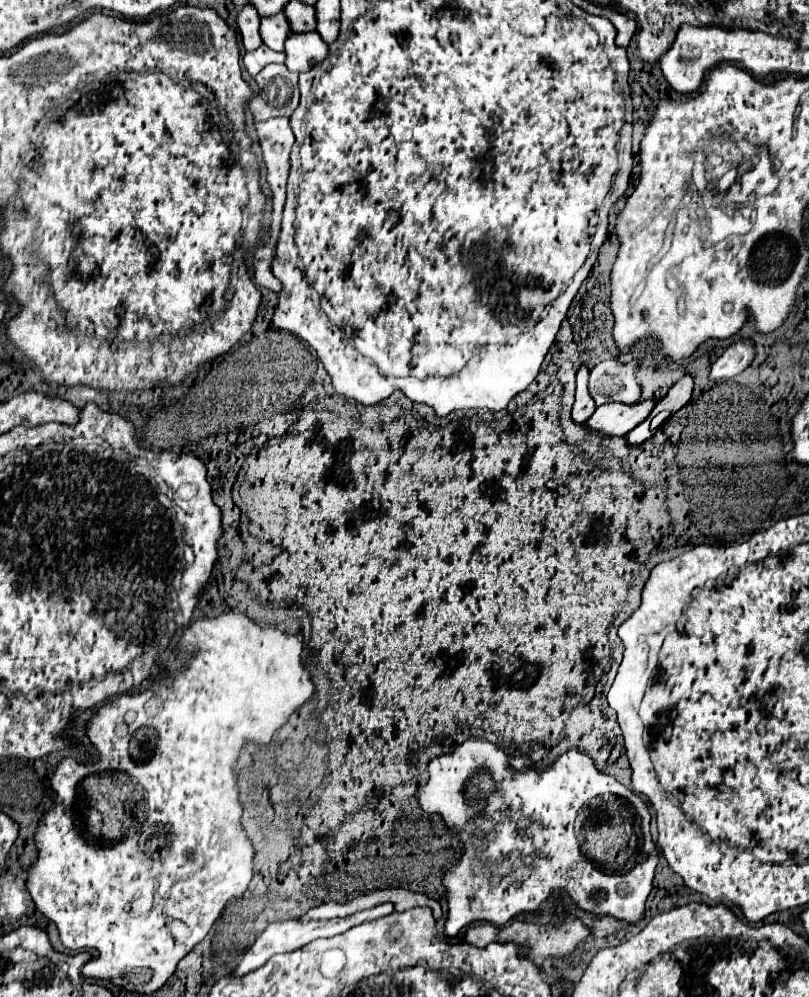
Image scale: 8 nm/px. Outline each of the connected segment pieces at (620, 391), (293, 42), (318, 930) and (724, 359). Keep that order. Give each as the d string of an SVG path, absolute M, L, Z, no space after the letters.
M616 359L602 361L590 371L590 395L596 405L604 405L608 401L634 403L642 395L642 387L638 385L636 373L640 369L640 361L632 359L630 363L620 363Z
M294 33L286 41L286 67L294 73L310 71L328 55L328 43L316 33Z
M376 905L374 909L366 909L366 911L358 911L354 915L348 915L348 917L336 917L336 919L326 919L326 921L310 921L310 923L298 923L298 921L282 921L282 923L270 923L270 931L264 931L256 943L252 945L243 955L240 964L230 973L230 975L246 975L258 967L262 967L272 955L278 955L278 953L290 953L290 951L296 951L298 947L318 939L318 937L334 937L334 935L340 935L344 933L346 929L354 927L354 925L360 925L364 921L376 921L376 919L382 919L386 915L390 915L394 911L394 905Z
M740 339L732 343L712 365L710 379L720 381L720 379L730 379L740 375L756 357L756 347L750 339Z

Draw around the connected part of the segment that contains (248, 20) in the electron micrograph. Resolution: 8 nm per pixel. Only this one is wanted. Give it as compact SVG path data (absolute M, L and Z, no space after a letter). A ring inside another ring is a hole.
M246 5L238 19L238 31L242 37L242 43L248 51L254 51L262 45L262 37L260 37L260 13L256 13L256 9L252 9L252 5Z

